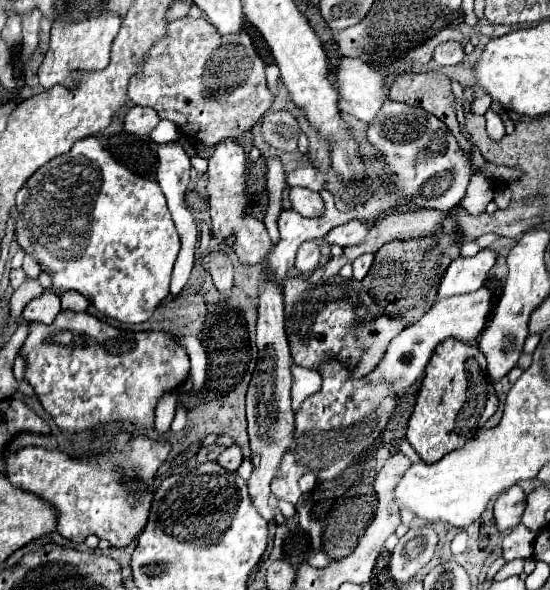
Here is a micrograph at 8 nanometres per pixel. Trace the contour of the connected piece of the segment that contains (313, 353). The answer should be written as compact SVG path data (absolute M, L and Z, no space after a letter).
M292 275L290 281L284 283L284 303L286 333L294 363L314 371L320 369L320 361L330 353L350 369L352 377L364 377L376 367L376 361L380 361L388 347L388 341L404 329L402 321L380 313L358 281L342 279L340 275L320 283L310 283L304 275Z

